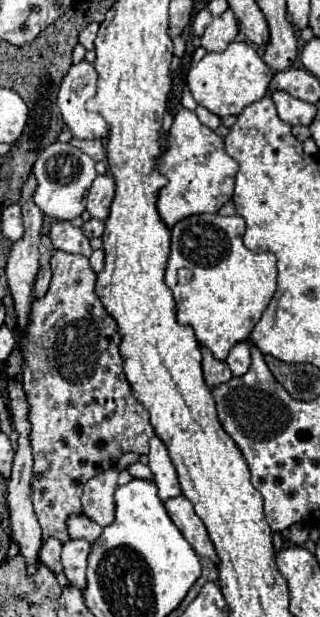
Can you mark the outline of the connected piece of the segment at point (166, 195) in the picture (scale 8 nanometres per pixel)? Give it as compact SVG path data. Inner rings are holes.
M187 108L175 114L173 126L163 138L163 150L155 162L159 172L167 178L167 184L157 194L157 212L167 228L173 228L179 220L193 214L219 212L233 196L239 164L225 152L223 138L203 126L197 114Z

